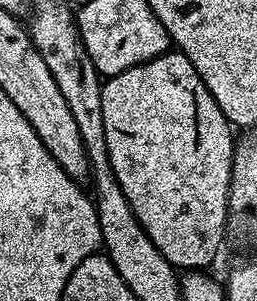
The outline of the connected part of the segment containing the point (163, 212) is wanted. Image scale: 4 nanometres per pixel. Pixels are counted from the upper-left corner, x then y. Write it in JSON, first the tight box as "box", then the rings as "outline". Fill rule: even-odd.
{"box":[102,50,234,270],"outline":[[[179,50],[163,52],[145,64],[134,66],[130,70],[122,70],[122,74],[107,77],[102,84],[102,122],[106,126],[106,150],[110,154],[110,166],[114,170],[114,178],[118,178],[118,186],[122,186],[122,194],[126,194],[126,202],[130,202],[130,210],[138,218],[142,230],[154,242],[154,246],[177,270],[204,270],[208,263],[220,252],[220,243],[226,237],[228,222],[228,184],[232,181],[232,149],[234,147],[233,125],[222,114],[218,102],[206,90],[198,70],[194,70],[194,62],[186,58],[186,54]]]}

